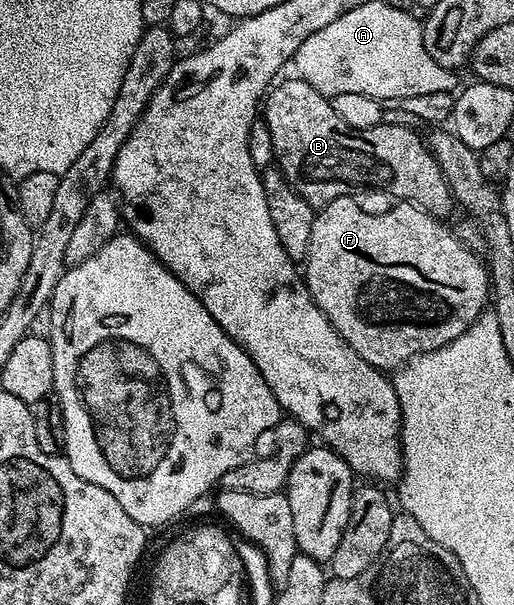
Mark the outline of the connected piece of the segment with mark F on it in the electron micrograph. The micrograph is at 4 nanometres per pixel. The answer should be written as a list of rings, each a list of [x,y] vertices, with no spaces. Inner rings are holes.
[[[352,197],[336,199],[317,214],[312,249],[306,261],[306,266],[308,266],[308,275],[306,274],[308,292],[311,293],[312,300],[322,309],[324,316],[332,322],[332,327],[344,338],[344,342],[355,349],[366,362],[372,367],[381,369],[393,367],[393,369],[396,369],[417,356],[427,354],[428,351],[437,351],[439,347],[445,345],[447,339],[457,339],[458,336],[466,333],[472,323],[480,315],[483,315],[489,306],[490,275],[488,279],[488,271],[480,264],[479,257],[462,240],[455,239],[440,224],[443,222],[437,216],[429,215],[427,211],[415,205],[396,205],[400,207],[386,212],[385,215],[371,215],[370,212],[363,211],[354,200],[355,198]]]

